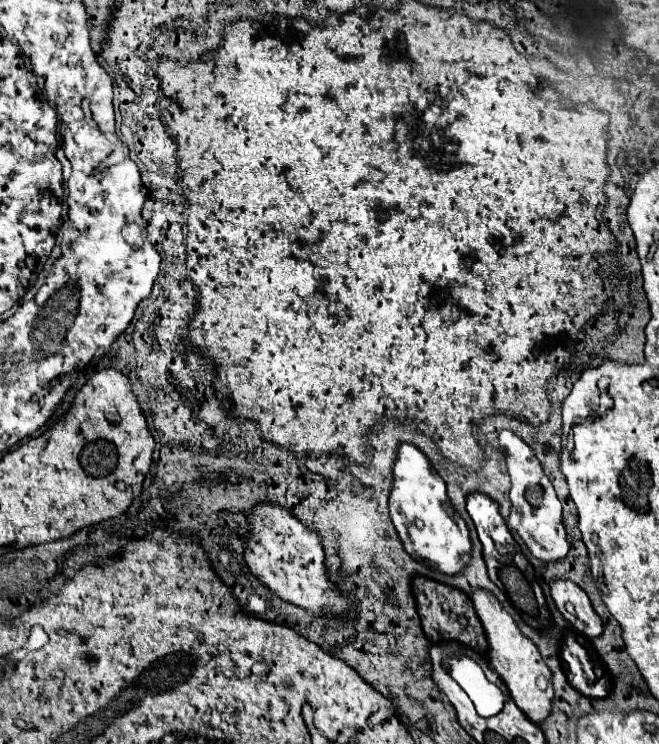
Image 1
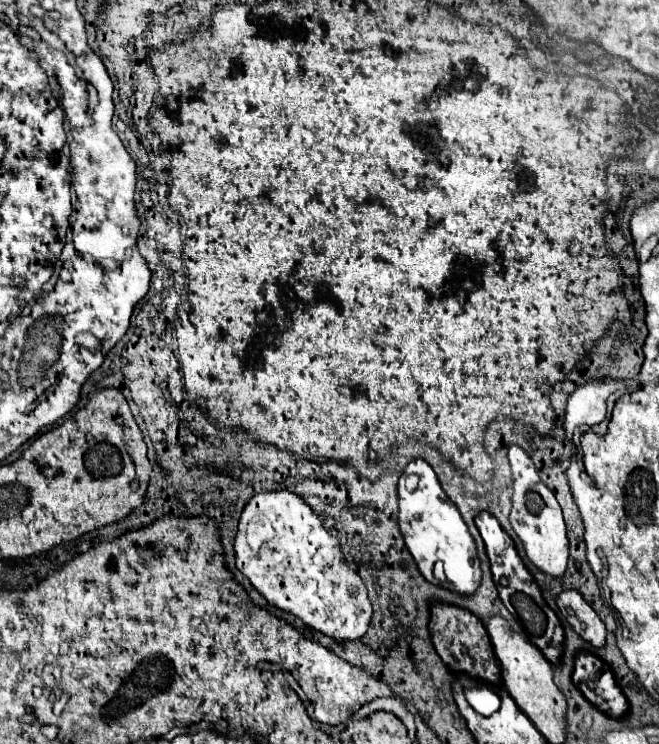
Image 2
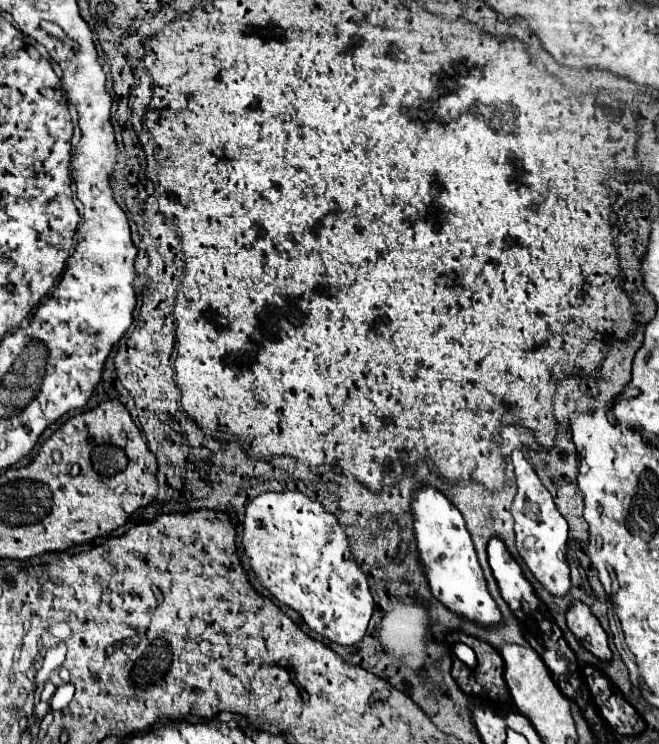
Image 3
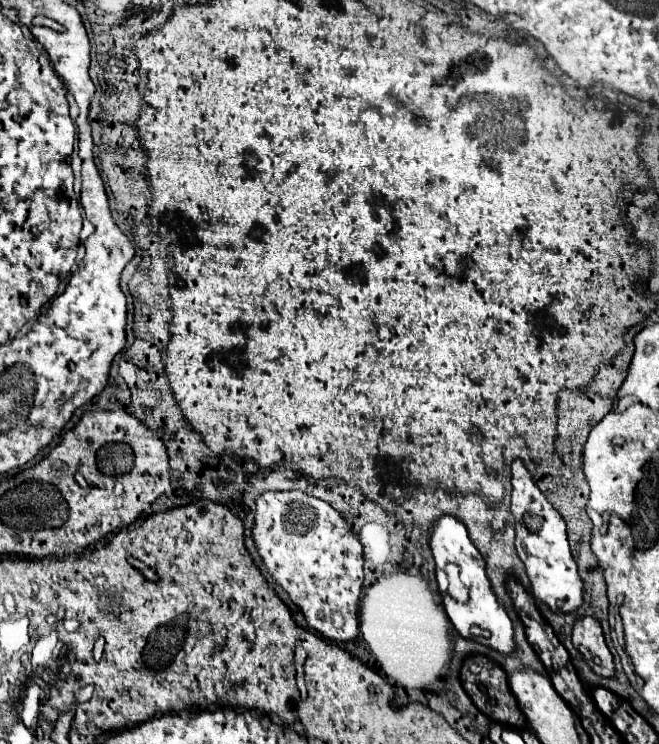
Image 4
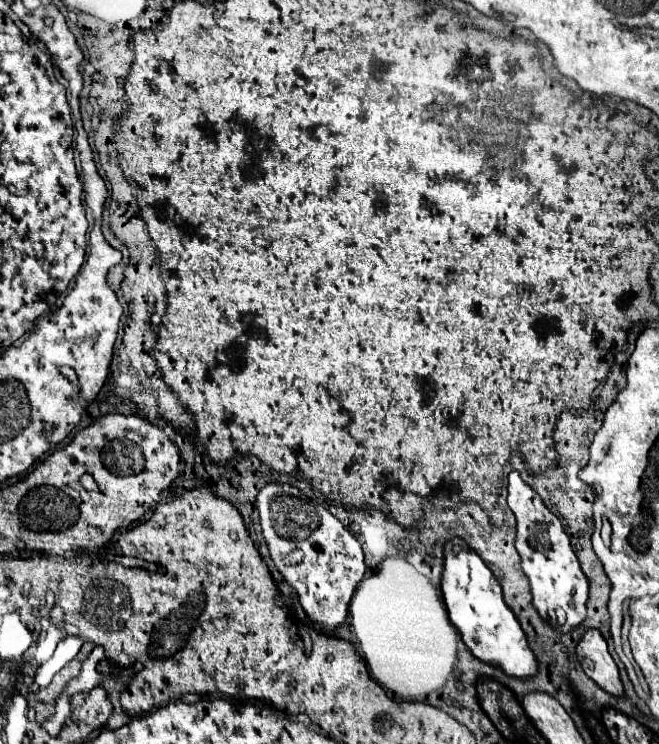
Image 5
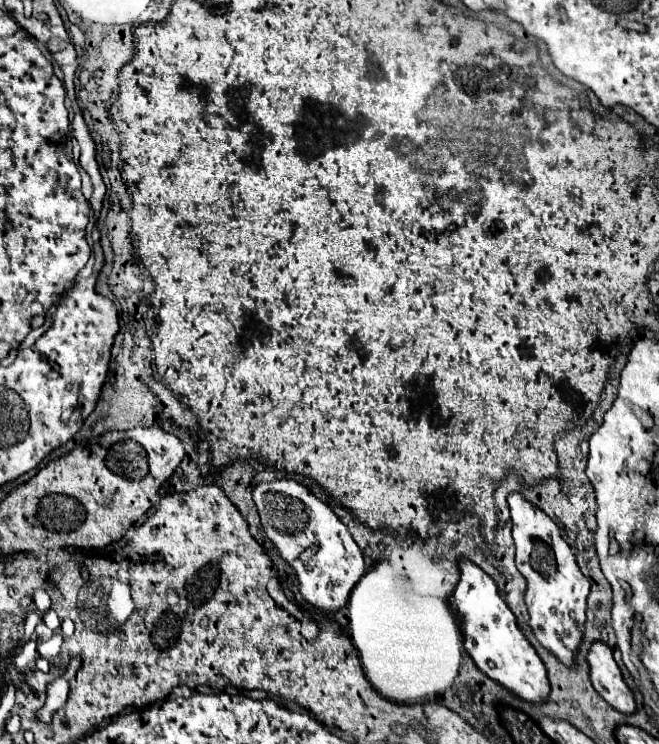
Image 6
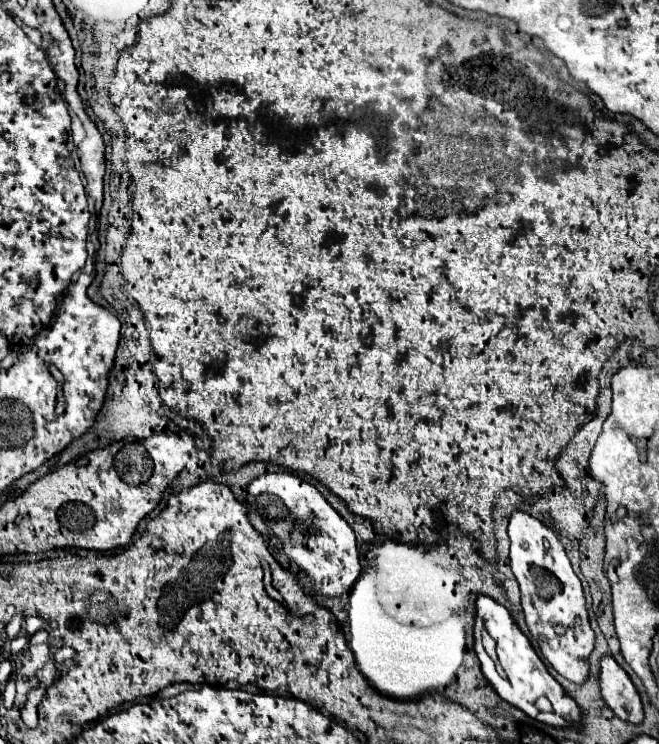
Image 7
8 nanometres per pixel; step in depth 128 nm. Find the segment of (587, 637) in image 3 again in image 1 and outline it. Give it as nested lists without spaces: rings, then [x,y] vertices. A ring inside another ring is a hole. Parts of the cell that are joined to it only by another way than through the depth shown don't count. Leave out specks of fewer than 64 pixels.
[[[552,580],[550,582],[552,598],[562,612],[562,616],[572,624],[572,628],[588,638],[596,638],[602,632],[602,620],[594,612],[594,606],[588,598],[588,594],[574,584],[572,580]]]

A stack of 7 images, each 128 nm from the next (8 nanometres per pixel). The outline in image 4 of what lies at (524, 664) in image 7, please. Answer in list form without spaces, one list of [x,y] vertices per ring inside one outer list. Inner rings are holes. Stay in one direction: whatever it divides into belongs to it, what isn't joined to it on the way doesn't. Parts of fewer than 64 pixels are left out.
[[[442,514],[440,518],[434,520],[432,530],[430,530],[430,538],[428,538],[428,546],[436,564],[436,580],[438,580],[438,590],[446,608],[446,614],[450,618],[450,622],[454,624],[454,628],[458,630],[460,636],[466,636],[466,632],[470,632],[470,628],[476,624],[482,630],[488,630],[490,636],[482,638],[482,644],[488,644],[490,648],[498,650],[498,652],[512,652],[514,650],[514,638],[512,638],[512,620],[508,616],[508,612],[498,604],[496,594],[490,586],[490,580],[484,572],[484,558],[480,556],[480,552],[476,550],[476,546],[472,544],[472,540],[468,538],[468,530],[466,526],[452,514]],[[446,564],[456,564],[460,568],[460,582],[470,590],[470,600],[466,604],[460,604],[458,600],[454,600],[448,594],[448,576],[446,576]]]

